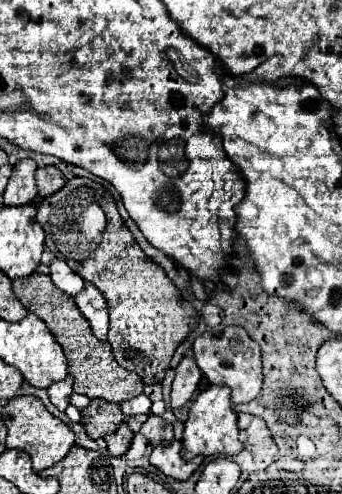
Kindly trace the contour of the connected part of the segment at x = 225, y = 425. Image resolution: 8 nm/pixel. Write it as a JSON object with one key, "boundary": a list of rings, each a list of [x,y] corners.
{"boundary":[[[210,386],[204,392],[198,394],[194,400],[188,420],[184,424],[184,438],[182,438],[182,456],[184,458],[194,458],[198,454],[202,456],[236,456],[244,448],[244,444],[238,440],[238,422],[236,422],[236,412],[230,402],[230,390],[226,386]]]}

